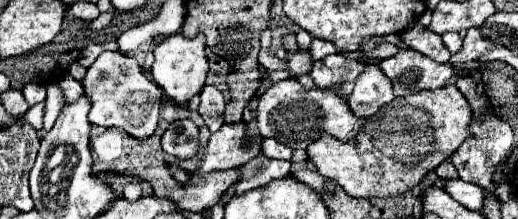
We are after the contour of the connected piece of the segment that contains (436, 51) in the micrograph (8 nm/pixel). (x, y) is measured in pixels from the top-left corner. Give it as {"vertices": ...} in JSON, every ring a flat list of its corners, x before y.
{"vertices":[[414,24,412,30,410,28,404,30,400,34,400,40,404,44,408,44,412,50,418,50,424,56,432,58,434,62,448,62,448,58,450,58,450,52,444,48,442,38,426,28,422,28,420,24]]}

